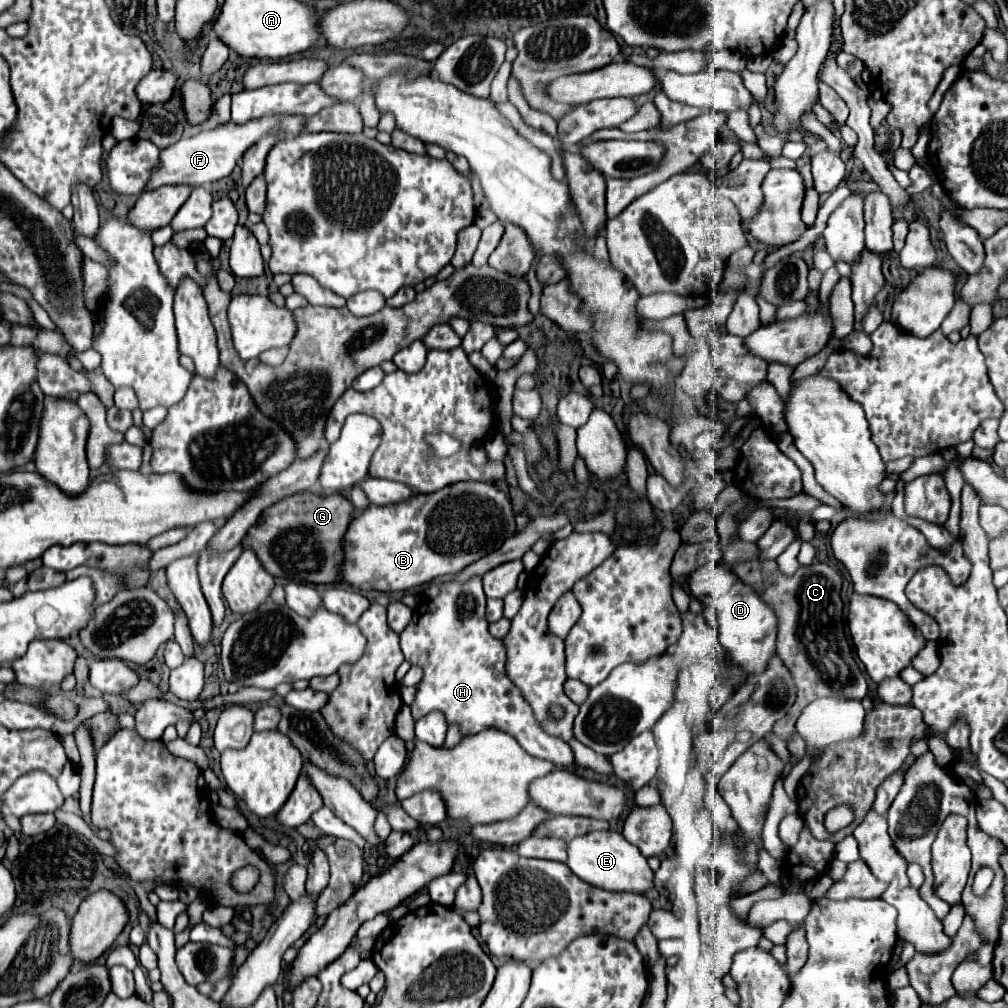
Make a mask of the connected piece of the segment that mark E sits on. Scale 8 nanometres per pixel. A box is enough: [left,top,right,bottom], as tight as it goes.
[566,830,652,894]

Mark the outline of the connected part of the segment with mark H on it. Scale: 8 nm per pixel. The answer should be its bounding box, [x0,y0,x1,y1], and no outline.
[400,578,574,768]

